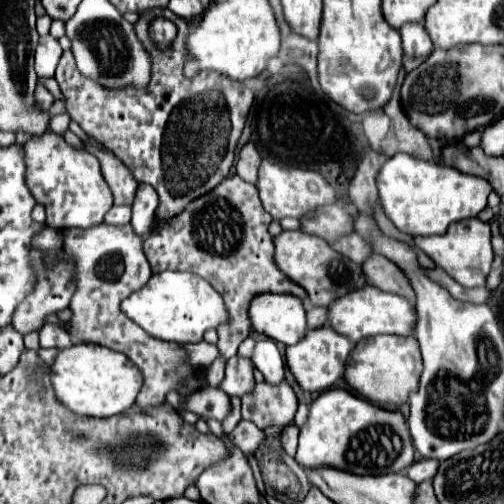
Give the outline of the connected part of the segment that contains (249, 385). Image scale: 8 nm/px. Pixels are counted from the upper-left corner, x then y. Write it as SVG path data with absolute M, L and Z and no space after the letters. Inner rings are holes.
M234 356L226 362L226 374L220 382L220 390L224 390L228 396L246 396L254 388L254 376L252 376L252 362L240 356Z

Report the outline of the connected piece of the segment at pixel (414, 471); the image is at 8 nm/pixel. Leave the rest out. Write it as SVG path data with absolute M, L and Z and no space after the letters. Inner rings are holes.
M420 460L420 462L414 462L408 468L408 478L414 480L416 484L422 482L422 480L432 480L436 476L436 472L438 472L438 466L440 466L438 460Z

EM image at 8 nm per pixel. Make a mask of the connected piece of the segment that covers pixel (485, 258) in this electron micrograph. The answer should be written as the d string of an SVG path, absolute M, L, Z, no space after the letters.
M468 218L468 220L458 220L452 222L446 234L440 236L416 236L416 246L426 252L432 262L444 272L448 272L450 278L460 282L466 288L474 286L484 286L486 276L490 272L490 264L494 258L492 246L490 246L490 226L478 218Z

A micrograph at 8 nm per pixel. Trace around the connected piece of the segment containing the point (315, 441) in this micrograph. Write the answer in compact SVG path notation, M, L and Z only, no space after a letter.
M330 388L322 392L310 406L310 418L304 428L300 428L298 436L298 452L296 462L304 468L316 468L316 466L334 466L352 474L360 476L378 476L378 474L390 474L390 472L402 472L414 462L414 444L408 430L408 424L404 420L404 414L400 410L384 410L378 408L364 398L358 398L342 388Z

